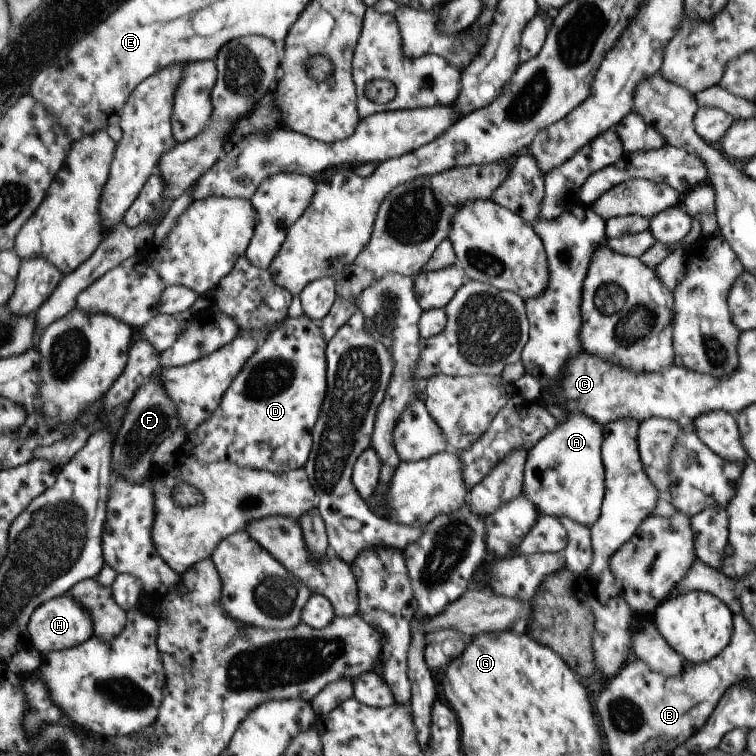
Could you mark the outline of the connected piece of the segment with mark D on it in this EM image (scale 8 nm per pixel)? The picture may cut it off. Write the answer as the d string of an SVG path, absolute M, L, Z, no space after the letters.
M305 314L292 318L285 317L283 322L273 327L261 340L258 348L243 364L243 368L223 393L219 406L213 410L209 420L199 424L193 432L186 433L185 440L191 440L193 444L189 455L203 464L227 461L240 467L274 473L303 469L311 450L311 431L317 422L319 407L325 398L327 388L325 347L326 341L321 334L319 322L309 320Z

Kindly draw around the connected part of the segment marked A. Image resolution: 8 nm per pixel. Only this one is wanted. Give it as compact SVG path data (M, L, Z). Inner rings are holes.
M565 409L565 411L569 411L565 420L557 423L551 432L547 432L539 442L528 448L527 458L523 464L521 494L526 494L527 500L533 502L533 508L538 515L551 515L555 518L565 516L581 526L590 528L599 516L604 495L604 474L600 455L603 428L585 414L579 414L578 409Z

